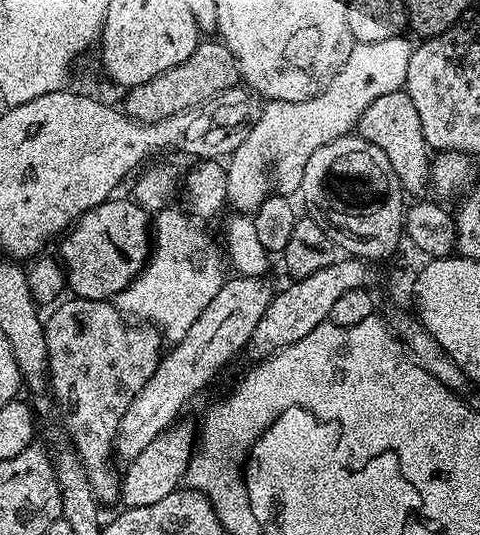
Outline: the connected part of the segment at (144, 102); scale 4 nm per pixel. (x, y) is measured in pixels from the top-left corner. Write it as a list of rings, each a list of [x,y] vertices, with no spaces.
[[[205,38],[198,43],[191,58],[187,58],[187,62],[179,62],[179,66],[171,66],[171,70],[163,70],[163,74],[155,74],[151,82],[143,82],[128,89],[124,93],[123,111],[132,120],[154,124],[163,118],[171,118],[171,114],[191,110],[215,98],[223,90],[236,88],[240,84],[241,75],[239,66],[235,62],[235,54],[231,54],[231,50],[227,50],[227,46],[222,44],[220,39]]]

